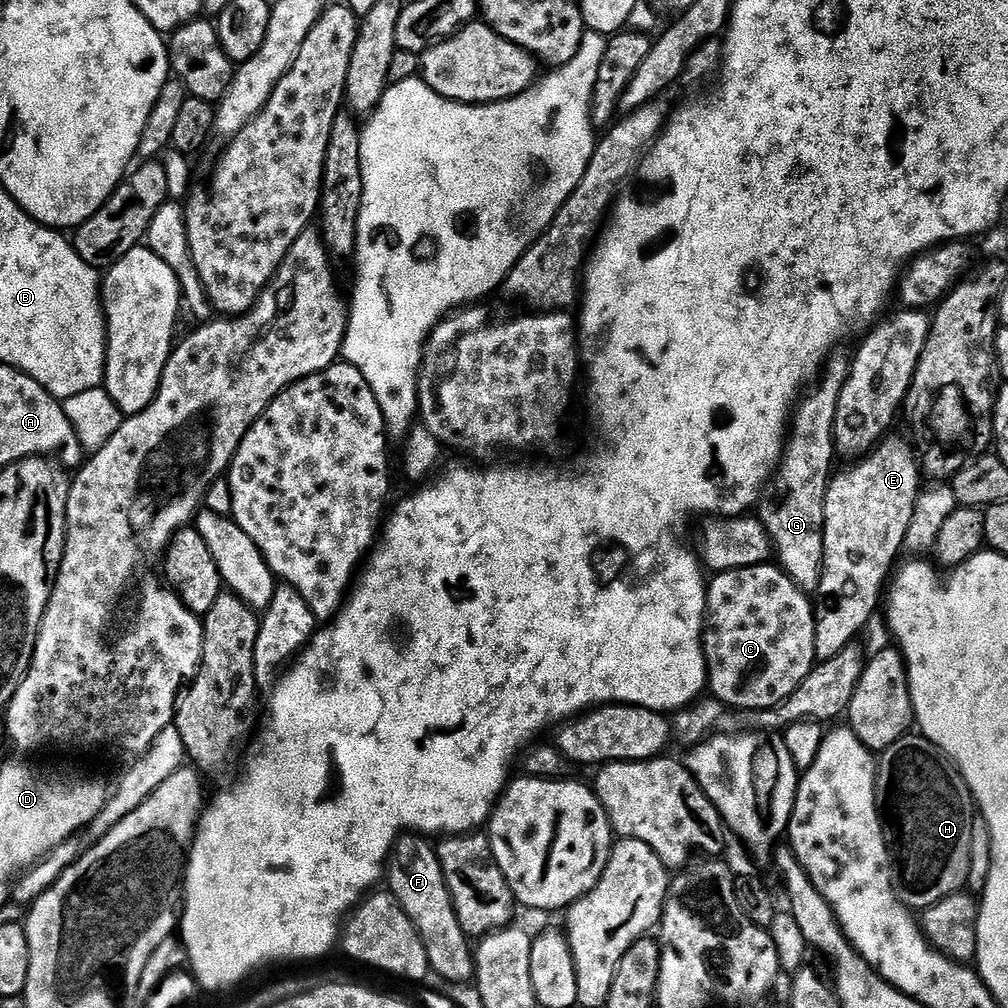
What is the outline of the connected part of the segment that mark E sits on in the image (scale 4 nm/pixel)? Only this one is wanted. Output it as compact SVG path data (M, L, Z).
M885 439L866 459L841 476L840 473L833 475L828 483L824 511L824 574L820 583L821 600L820 604L818 600L816 622L816 658L820 662L842 654L842 650L846 650L846 646L853 643L856 635L871 622L876 607L879 604L881 607L886 585L897 567L896 559L904 552L910 522L914 522L914 510L922 491L922 464L915 447L912 449L904 440L892 439Z

